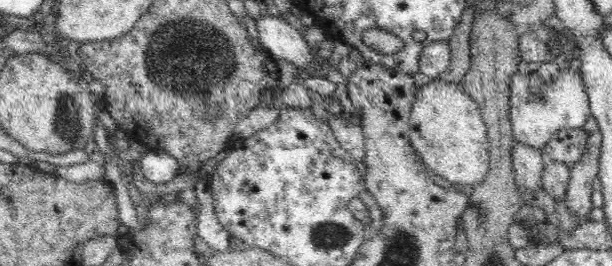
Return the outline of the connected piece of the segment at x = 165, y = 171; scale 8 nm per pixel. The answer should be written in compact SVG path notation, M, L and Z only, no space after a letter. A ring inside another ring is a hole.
M149 151L140 159L139 172L151 183L167 183L177 177L178 171L177 160L165 152Z

